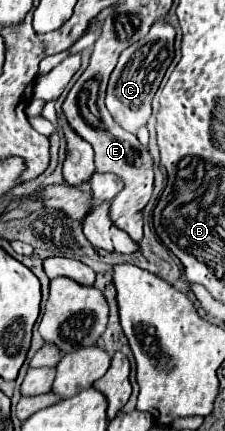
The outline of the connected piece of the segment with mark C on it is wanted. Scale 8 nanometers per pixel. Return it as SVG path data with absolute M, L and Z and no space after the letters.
M157 20L145 38L141 38L133 46L129 46L119 56L119 62L117 62L117 66L109 78L105 102L107 102L109 110L113 112L113 118L125 130L137 132L143 124L147 124L147 120L151 116L153 94L157 92L165 70L173 62L173 42L175 42L175 28L165 20Z

